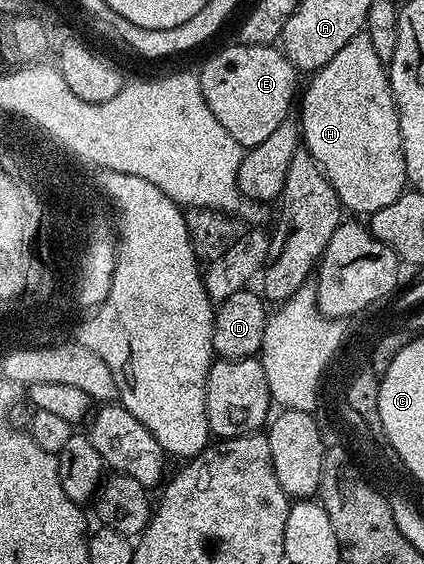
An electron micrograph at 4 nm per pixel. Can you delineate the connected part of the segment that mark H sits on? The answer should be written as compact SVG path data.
M364 30L355 34L324 67L307 80L310 81L306 89L300 92L301 143L332 182L343 209L347 213L369 214L384 210L384 206L392 206L392 202L396 202L396 198L400 198L408 188L406 163L400 138L398 107L394 101L394 91L390 89L390 74L387 65L382 64L376 55L369 34Z

